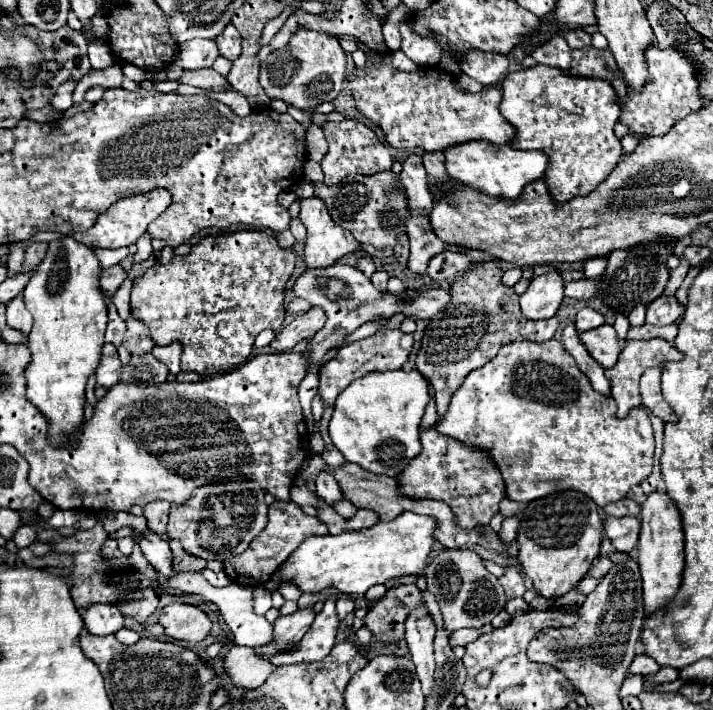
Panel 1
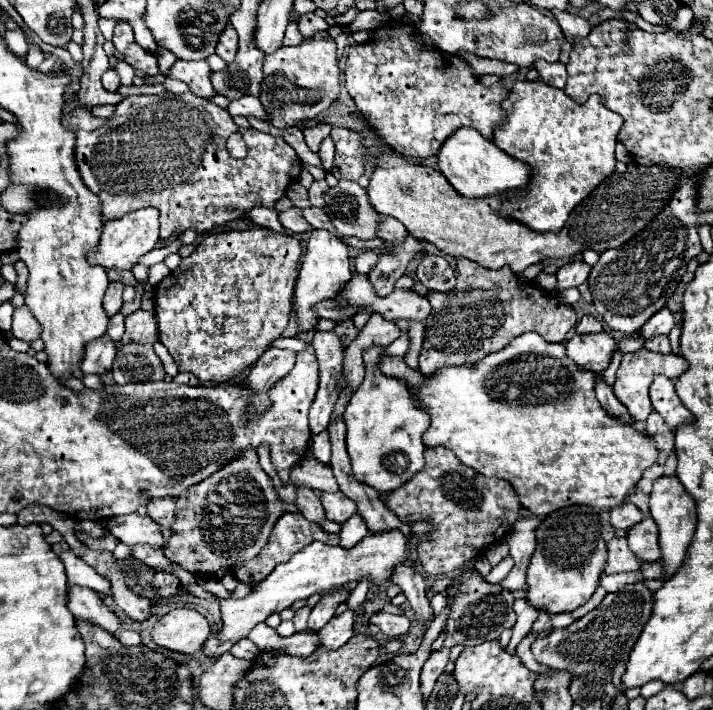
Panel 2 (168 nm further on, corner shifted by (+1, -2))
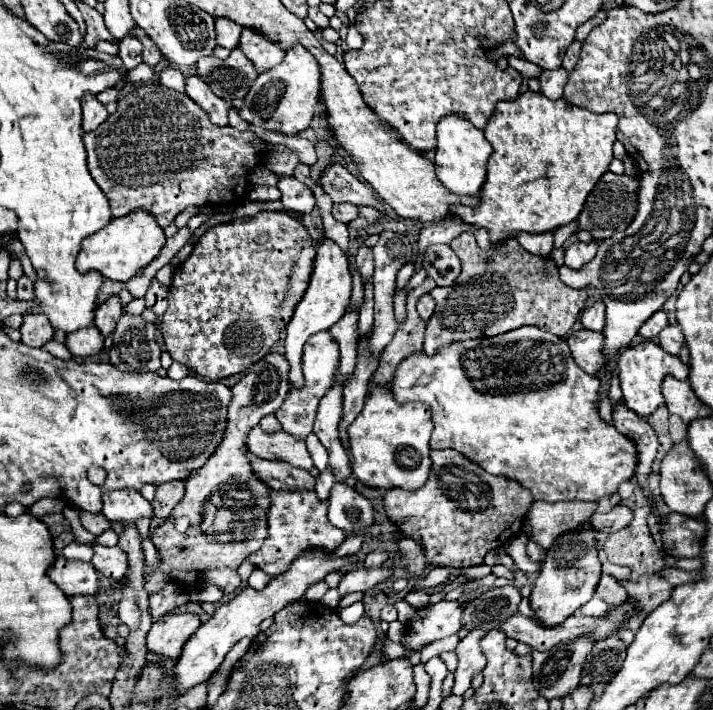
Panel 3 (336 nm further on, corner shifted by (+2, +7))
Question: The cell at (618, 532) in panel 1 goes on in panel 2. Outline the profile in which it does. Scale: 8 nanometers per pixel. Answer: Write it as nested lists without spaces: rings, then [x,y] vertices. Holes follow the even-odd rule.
[[[651,518],[641,520],[627,532],[629,548],[645,562],[659,562],[659,536],[657,536],[657,524]]]

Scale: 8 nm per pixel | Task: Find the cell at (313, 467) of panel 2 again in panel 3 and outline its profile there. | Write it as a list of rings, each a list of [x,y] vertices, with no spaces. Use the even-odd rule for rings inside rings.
[[[256,425],[246,439],[246,447],[260,459],[280,459],[284,463],[290,463],[292,467],[300,467],[306,471],[314,467],[304,441],[290,439],[290,435],[284,435],[284,431],[268,435]]]

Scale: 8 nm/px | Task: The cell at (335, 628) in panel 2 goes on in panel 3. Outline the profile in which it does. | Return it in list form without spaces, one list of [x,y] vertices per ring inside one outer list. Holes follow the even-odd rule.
[[[360,601],[348,605],[348,607],[344,607],[344,609],[340,611],[340,619],[342,619],[344,623],[348,623],[348,625],[354,625],[362,615],[364,615],[364,607],[362,607]]]

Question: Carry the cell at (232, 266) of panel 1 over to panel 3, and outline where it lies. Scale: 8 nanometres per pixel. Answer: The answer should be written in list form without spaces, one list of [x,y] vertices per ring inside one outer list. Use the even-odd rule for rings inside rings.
[[[262,211],[254,217],[242,217],[232,223],[210,227],[200,237],[190,257],[174,271],[168,291],[168,309],[162,319],[166,351],[174,361],[212,381],[246,371],[280,339],[280,331],[290,321],[294,303],[298,303],[298,299],[302,299],[302,291],[306,291],[310,259],[314,259],[314,243],[306,227],[292,215],[286,215],[286,211]],[[292,273],[294,297],[288,297],[286,287]]]

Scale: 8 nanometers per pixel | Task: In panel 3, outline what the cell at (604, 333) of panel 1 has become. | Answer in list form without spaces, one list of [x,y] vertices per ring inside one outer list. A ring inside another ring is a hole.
[[[580,329],[574,331],[568,337],[568,345],[572,351],[574,361],[588,371],[590,375],[598,371],[598,367],[602,367],[604,363],[604,335],[598,331],[590,331],[590,329]]]

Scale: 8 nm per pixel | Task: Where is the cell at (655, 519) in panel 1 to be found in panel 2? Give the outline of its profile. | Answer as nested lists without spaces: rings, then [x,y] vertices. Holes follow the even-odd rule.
[[[661,476],[653,484],[649,506],[651,506],[651,516],[655,518],[655,522],[659,526],[659,544],[661,544],[661,552],[663,552],[661,562],[663,562],[667,574],[673,576],[681,568],[681,564],[687,556],[687,548],[691,544],[693,532],[695,532],[695,524],[697,524],[695,500],[691,500],[691,496],[687,494],[687,490],[683,488],[683,484],[677,476]]]

